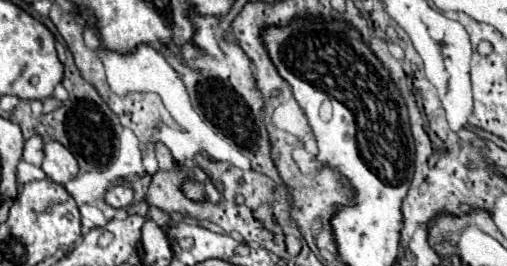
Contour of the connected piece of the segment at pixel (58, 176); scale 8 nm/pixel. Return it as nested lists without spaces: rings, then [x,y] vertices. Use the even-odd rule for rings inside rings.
[[[46,141],[44,153],[46,157],[44,157],[42,169],[54,183],[64,185],[78,175],[78,161],[62,143]]]

